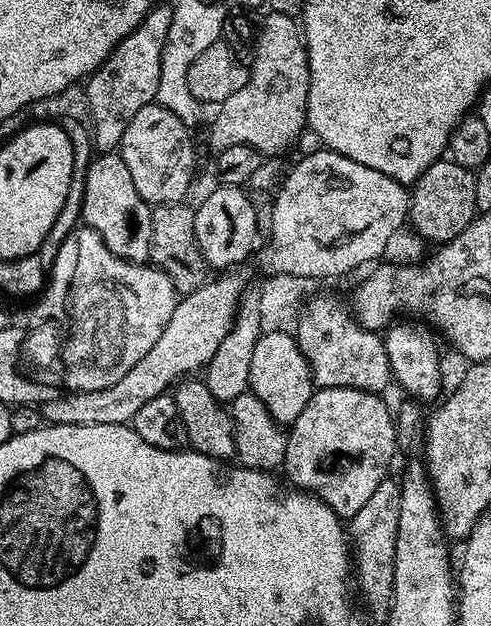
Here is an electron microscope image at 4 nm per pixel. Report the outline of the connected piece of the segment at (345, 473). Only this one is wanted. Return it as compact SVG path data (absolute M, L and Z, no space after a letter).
M324 386L315 389L304 412L300 412L300 416L296 416L289 427L284 463L284 474L290 477L289 485L326 502L328 508L336 511L339 519L354 518L356 512L360 512L360 508L368 504L372 492L376 492L376 488L380 488L382 481L391 473L390 465L394 462L394 449L400 443L400 435L395 415L382 400L379 395L363 390Z

